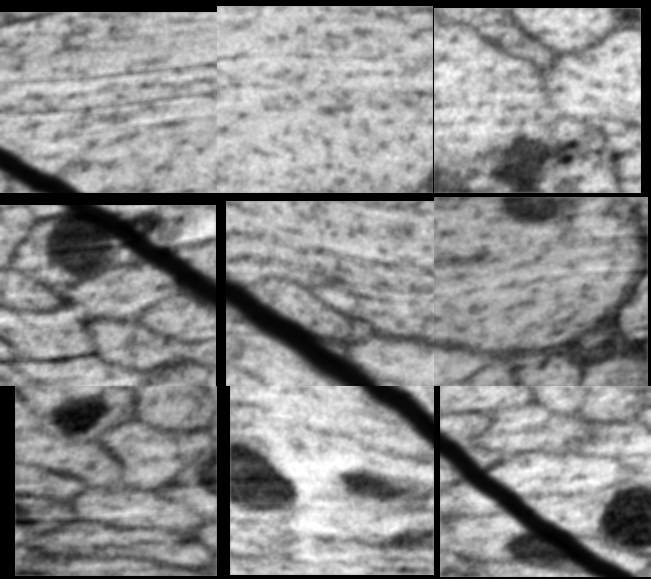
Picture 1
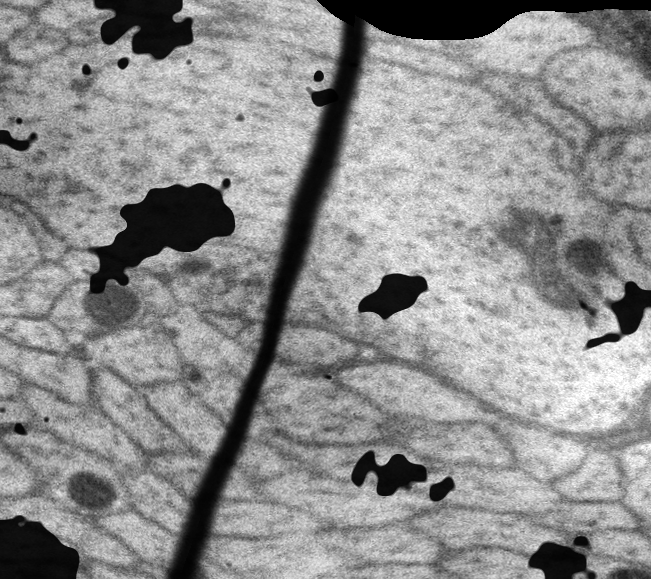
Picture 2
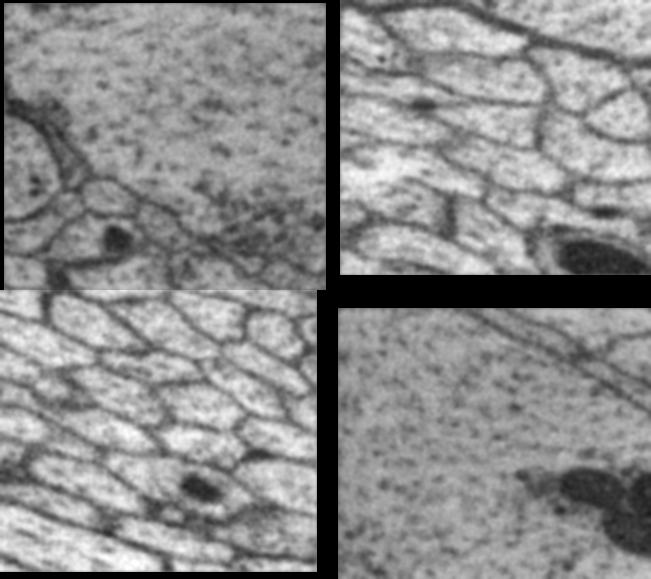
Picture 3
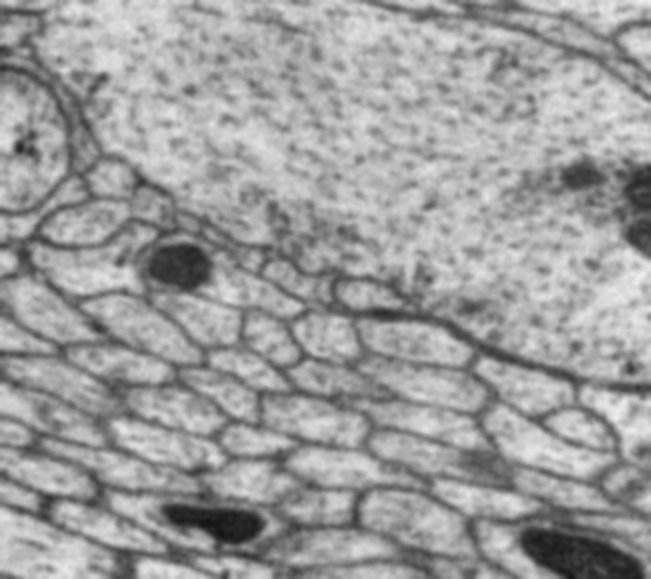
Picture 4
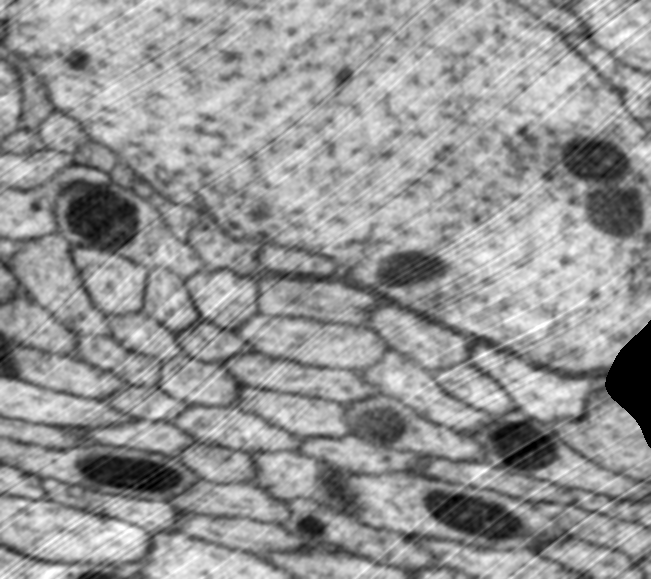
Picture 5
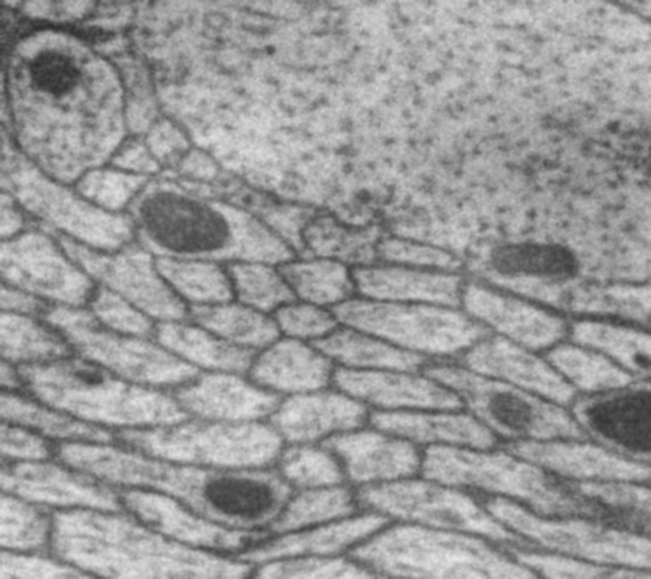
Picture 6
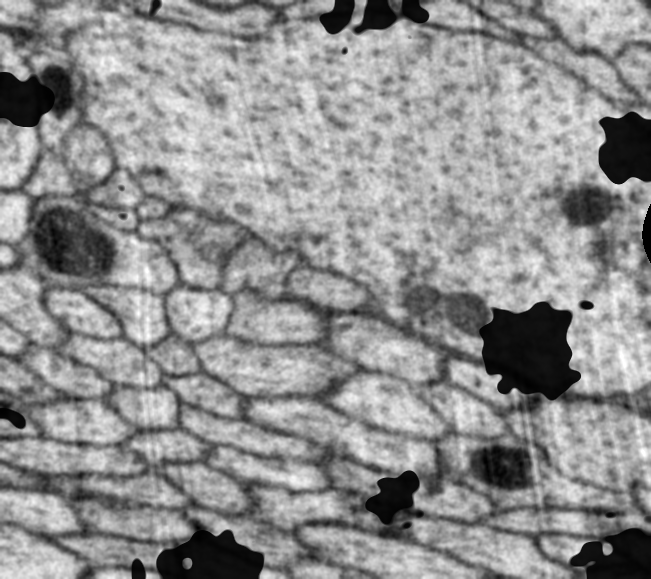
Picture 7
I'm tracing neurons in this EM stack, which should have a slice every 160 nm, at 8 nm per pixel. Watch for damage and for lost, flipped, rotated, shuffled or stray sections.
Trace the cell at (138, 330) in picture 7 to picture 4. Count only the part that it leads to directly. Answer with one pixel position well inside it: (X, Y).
(265, 334)

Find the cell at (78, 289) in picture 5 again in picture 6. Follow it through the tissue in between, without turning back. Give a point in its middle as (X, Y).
(135, 274)

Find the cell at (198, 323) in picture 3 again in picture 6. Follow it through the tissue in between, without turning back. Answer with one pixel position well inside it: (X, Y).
(199, 281)

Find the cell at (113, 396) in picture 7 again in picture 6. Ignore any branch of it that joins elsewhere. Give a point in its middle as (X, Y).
(291, 364)

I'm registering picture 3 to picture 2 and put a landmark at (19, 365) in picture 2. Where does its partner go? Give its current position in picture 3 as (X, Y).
(7, 301)

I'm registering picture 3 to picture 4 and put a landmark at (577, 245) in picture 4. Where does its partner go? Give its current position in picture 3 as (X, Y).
(580, 548)

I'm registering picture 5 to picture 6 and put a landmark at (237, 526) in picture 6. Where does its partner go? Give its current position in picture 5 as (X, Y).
(106, 488)

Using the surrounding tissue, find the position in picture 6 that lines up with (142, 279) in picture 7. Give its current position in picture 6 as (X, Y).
(228, 242)

